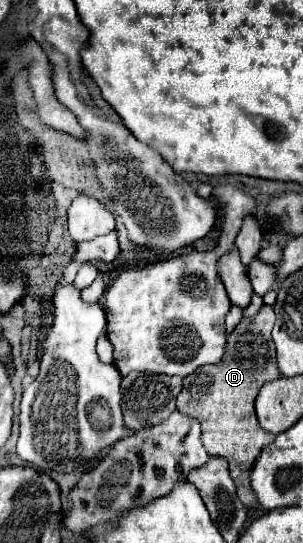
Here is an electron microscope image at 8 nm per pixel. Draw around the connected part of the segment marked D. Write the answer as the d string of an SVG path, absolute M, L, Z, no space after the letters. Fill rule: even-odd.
M262 306L260 312L256 314L256 318L242 318L240 324L236 326L236 330L228 336L224 358L214 366L200 366L194 374L186 376L184 378L184 388L182 388L182 392L176 400L176 408L178 408L180 414L188 414L202 424L202 444L204 444L206 452L210 456L220 456L230 464L230 476L236 482L238 498L242 500L242 504L246 508L258 508L256 496L252 494L252 486L250 486L250 470L252 470L260 450L274 440L274 436L270 432L262 430L262 426L258 424L256 412L254 412L254 400L256 400L260 388L266 382L272 382L272 380L280 378L280 372L278 372L278 366L276 366L274 342L272 342L272 336L270 336L272 326L274 326L272 306Z

